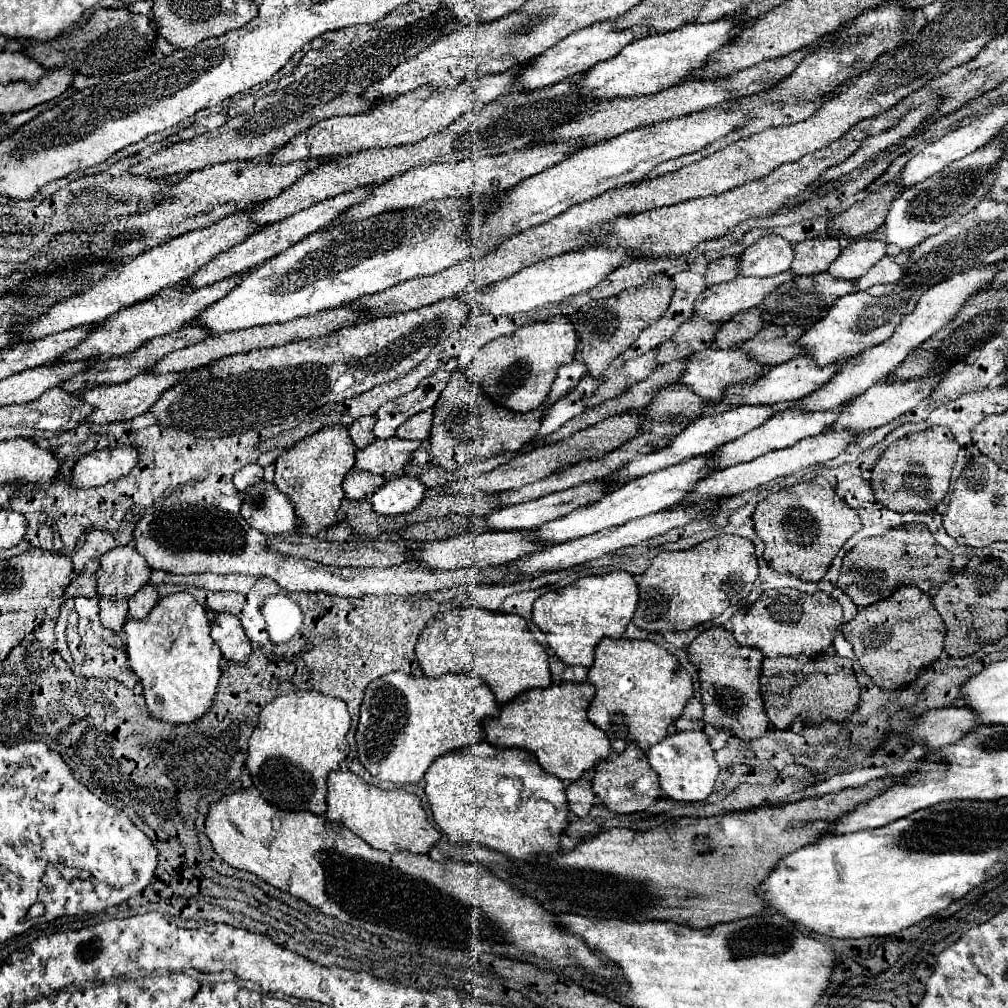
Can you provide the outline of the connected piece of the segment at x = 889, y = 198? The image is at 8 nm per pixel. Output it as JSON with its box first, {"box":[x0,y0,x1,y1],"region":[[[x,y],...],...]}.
{"box":[830,182,904,236],"region":[[[894,182],[882,184],[880,190],[872,192],[866,200],[856,202],[846,212],[830,220],[830,234],[836,236],[836,232],[842,232],[846,236],[866,236],[868,232],[874,232],[884,224],[890,204],[902,192],[904,190],[898,188],[898,184]]]}

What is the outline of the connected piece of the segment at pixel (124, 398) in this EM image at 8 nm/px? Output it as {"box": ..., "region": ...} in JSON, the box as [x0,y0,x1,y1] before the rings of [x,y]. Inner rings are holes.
{"box":[80,374,186,426],"region":[[[138,374],[134,378],[130,378],[128,382],[122,384],[112,384],[112,386],[98,386],[92,390],[82,392],[80,400],[84,404],[92,406],[92,412],[88,414],[88,422],[104,426],[110,422],[120,422],[120,420],[132,420],[134,416],[144,414],[160,396],[166,388],[172,388],[174,384],[178,384],[178,380],[182,380],[186,374],[162,374],[162,376],[152,376],[152,374]]]}

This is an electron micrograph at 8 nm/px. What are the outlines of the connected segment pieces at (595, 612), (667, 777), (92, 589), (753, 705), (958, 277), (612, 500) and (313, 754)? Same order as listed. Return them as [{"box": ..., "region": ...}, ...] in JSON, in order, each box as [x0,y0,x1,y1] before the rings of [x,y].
[{"box":[532,572,638,666],"region":[[[628,572],[586,576],[534,602],[532,622],[546,634],[548,646],[568,666],[592,666],[594,648],[602,638],[622,638],[638,604],[638,586]]]},{"box":[646,732,720,802],"region":[[[676,732],[672,736],[666,736],[662,742],[646,750],[646,758],[660,778],[664,796],[678,800],[678,802],[706,800],[720,772],[716,758],[714,758],[714,750],[704,732]]]},{"box":[64,574,98,598],"region":[[[78,574],[74,578],[74,582],[66,588],[64,596],[66,598],[76,598],[76,596],[86,596],[86,598],[92,598],[92,596],[98,596],[96,592],[96,574]]]},{"box":[686,628,770,742],"region":[[[710,628],[694,638],[694,642],[686,648],[686,654],[698,670],[704,722],[712,724],[714,728],[726,730],[744,742],[762,738],[764,732],[770,728],[758,684],[764,660],[762,652],[756,648],[738,646],[732,632],[724,628]]]},{"box":[790,262,1000,412],"region":[[[996,262],[996,264],[988,264],[988,266],[982,266],[982,268],[972,268],[972,270],[966,270],[966,272],[954,274],[954,276],[950,276],[948,280],[944,280],[944,282],[932,286],[932,288],[930,288],[928,292],[924,292],[924,296],[918,300],[914,312],[910,312],[910,314],[902,320],[902,324],[894,330],[894,334],[892,334],[886,342],[882,342],[882,344],[878,344],[878,346],[874,346],[874,348],[862,352],[858,358],[850,358],[850,360],[840,368],[840,372],[838,372],[838,374],[836,374],[836,376],[834,376],[834,378],[832,378],[824,388],[812,392],[812,394],[806,396],[806,398],[794,400],[790,408],[804,408],[804,410],[812,410],[812,412],[814,412],[814,410],[828,410],[828,408],[834,408],[834,406],[844,404],[846,400],[852,400],[852,398],[860,396],[860,394],[866,392],[870,386],[874,386],[876,382],[880,382],[882,378],[886,378],[888,374],[892,374],[892,372],[902,364],[902,360],[904,360],[904,358],[906,358],[906,356],[916,348],[916,346],[920,346],[920,344],[922,344],[924,340],[928,340],[934,332],[938,332],[938,330],[944,328],[952,318],[956,318],[956,314],[958,314],[960,308],[968,302],[968,298],[974,296],[978,290],[984,290],[984,288],[994,280],[994,276],[996,276],[998,272],[1000,272],[1000,264]]]},{"box":[534,452,716,544],"region":[[[714,452],[684,460],[682,464],[674,464],[670,468],[662,468],[654,474],[648,474],[648,476],[642,476],[638,480],[630,480],[630,482],[618,486],[616,490],[608,492],[602,500],[598,500],[596,504],[592,504],[588,508],[574,510],[574,512],[566,514],[560,520],[546,522],[538,530],[534,530],[534,536],[538,536],[544,542],[550,542],[550,544],[560,544],[560,542],[568,542],[568,540],[574,540],[574,538],[590,536],[590,534],[600,532],[604,528],[622,526],[622,524],[626,524],[626,522],[630,522],[638,516],[654,514],[654,512],[660,512],[662,508],[670,508],[670,506],[678,504],[686,496],[686,492],[690,492],[700,480],[708,478],[714,470],[716,470]]]},{"box":[246,692,350,816],"region":[[[294,692],[278,696],[266,704],[260,712],[260,730],[254,730],[248,744],[250,752],[246,758],[246,766],[250,770],[254,786],[260,790],[268,804],[274,804],[280,810],[288,812],[312,812],[322,816],[326,812],[326,778],[332,770],[340,768],[340,762],[348,756],[348,740],[346,732],[350,730],[350,714],[346,704],[340,698],[326,696],[320,692]]]}]

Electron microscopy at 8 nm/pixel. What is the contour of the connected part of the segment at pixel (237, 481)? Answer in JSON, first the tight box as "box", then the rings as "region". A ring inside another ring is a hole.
{"box":[232,464,264,492],"region":[[[258,464],[244,466],[242,470],[236,472],[236,476],[232,476],[232,482],[234,482],[236,490],[240,490],[240,492],[244,492],[248,486],[252,486],[260,480],[264,480],[264,470]]]}

